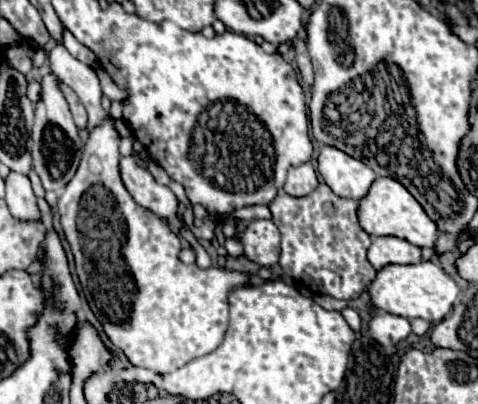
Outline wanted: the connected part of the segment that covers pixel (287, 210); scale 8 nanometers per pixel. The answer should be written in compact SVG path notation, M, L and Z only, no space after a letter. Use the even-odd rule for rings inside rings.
M319 183L319 187L309 193L307 197L291 197L283 193L283 189L277 193L277 197L269 205L271 219L277 225L281 233L281 257L279 265L285 275L293 277L297 283L307 287L315 295L331 295L335 299L357 299L369 283L375 279L377 271L367 261L367 249L371 245L371 237L363 231L359 225L359 203L353 199L337 197L325 183Z

